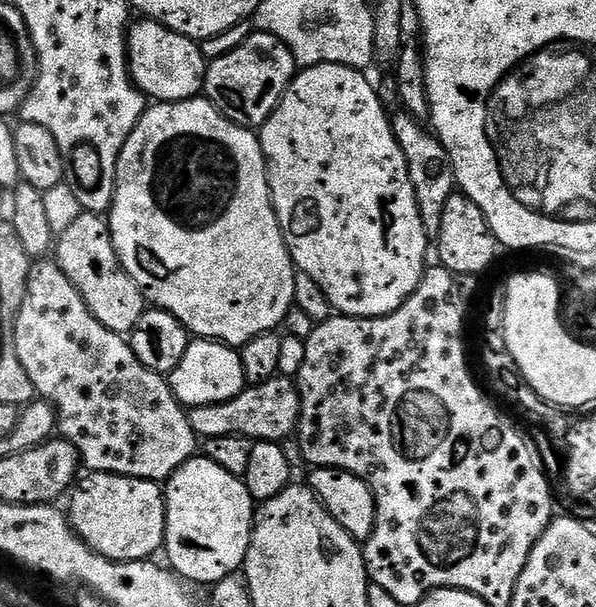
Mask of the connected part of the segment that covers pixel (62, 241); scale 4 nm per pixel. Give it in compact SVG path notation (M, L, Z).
M81 211L80 217L65 232L59 233L54 244L54 259L102 326L121 334L134 330L138 318L142 318L146 310L144 292L120 264L108 221L103 215Z

